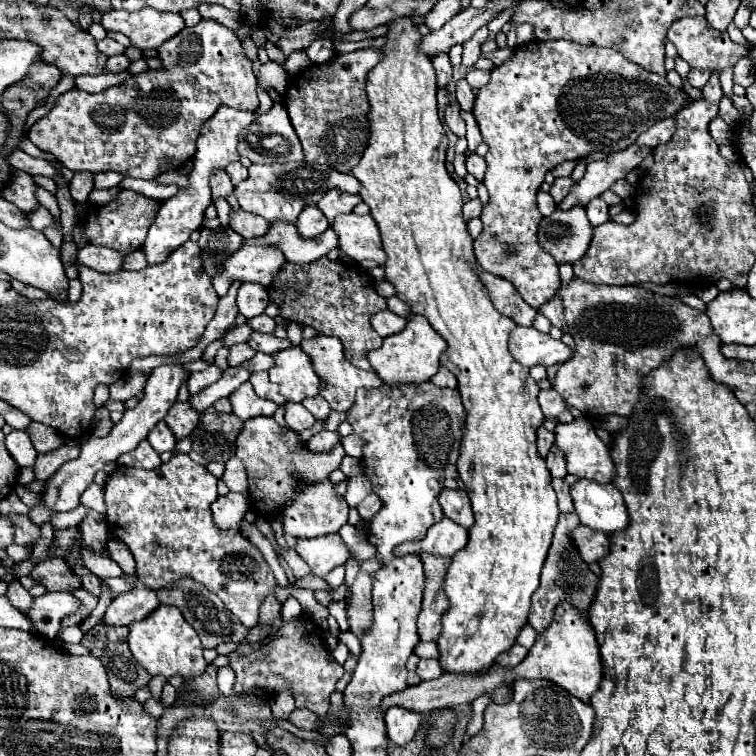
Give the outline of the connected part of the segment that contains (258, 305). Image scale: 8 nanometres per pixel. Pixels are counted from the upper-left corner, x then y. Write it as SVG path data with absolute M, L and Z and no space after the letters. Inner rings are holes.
M243 283L237 293L237 307L239 313L245 315L247 319L257 317L265 311L269 303L269 289L259 285L259 283Z

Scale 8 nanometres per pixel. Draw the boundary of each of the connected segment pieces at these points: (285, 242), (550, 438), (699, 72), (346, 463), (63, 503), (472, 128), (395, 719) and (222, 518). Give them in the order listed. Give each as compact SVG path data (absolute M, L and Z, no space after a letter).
M271 225L271 227L275 229L273 231L269 229L265 237L259 237L255 241L245 241L245 243L277 245L289 263L311 263L327 255L331 249L339 247L339 237L333 229L327 229L323 235L305 241L303 237L299 237L295 225Z
M539 427L539 431L537 431L537 447L539 447L539 455L541 455L543 459L547 457L553 441L555 441L555 435L553 435L551 431L547 431L545 427Z
M691 69L689 75L687 75L687 81L689 81L693 87L701 89L701 87L709 81L709 75L711 75L709 69Z
M349 455L343 459L343 463L341 463L339 469L341 469L347 477L363 473L363 465L361 465L361 461L359 461L359 459L353 459L353 457L349 457Z
M165 363L161 367L155 367L147 379L147 385L143 389L143 399L139 401L139 405L131 411L125 411L123 419L117 425L113 425L113 429L107 437L103 437L103 439L93 437L93 435L87 437L87 441L81 445L81 455L75 461L61 465L61 469L47 481L47 487L41 493L41 505L33 507L29 513L31 521L41 525L43 521L49 521L51 513L55 513L55 511L75 509L79 505L79 495L91 485L95 473L99 469L103 469L103 465L107 461L115 461L119 455L133 451L143 439L147 439L149 431L167 415L171 405L177 401L177 391L187 381L187 377L189 377L189 371L185 369L183 363Z
M461 111L461 117L467 121L467 141L469 141L469 151L473 153L477 149L477 145L481 143L481 133L479 133L477 121L469 111Z
M389 709L385 713L387 737L395 745L407 745L413 739L419 723L421 723L419 713L407 713L405 709Z
M229 493L225 497L217 497L217 501L211 505L213 521L219 531L241 531L241 523L247 509L249 509L247 495L241 493Z

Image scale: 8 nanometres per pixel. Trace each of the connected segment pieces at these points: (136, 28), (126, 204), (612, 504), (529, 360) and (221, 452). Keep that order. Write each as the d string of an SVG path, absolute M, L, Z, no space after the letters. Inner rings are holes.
M151 7L139 11L109 11L103 13L101 25L107 31L119 31L131 39L135 47L157 49L167 39L177 35L185 23L179 13L161 13Z
M123 189L115 201L99 207L99 205L91 205L91 209L87 211L87 217L83 219L85 225L85 235L89 237L91 243L95 245L105 245L105 247L113 247L119 249L123 253L131 253L135 249L139 249L147 237L147 229L151 225L151 221L155 219L155 213L159 209L159 201L155 199L147 199L145 195L139 195L135 191L127 191Z
M579 479L571 487L571 497L575 513L585 527L611 535L625 531L631 523L623 495L613 483L601 485L591 479Z
M515 327L509 337L509 351L515 361L525 367L557 365L573 357L573 349L561 339L553 339L535 327Z
M213 407L201 413L201 425L195 429L193 451L203 455L207 461L225 463L235 455L235 441L243 423L231 413L215 413Z

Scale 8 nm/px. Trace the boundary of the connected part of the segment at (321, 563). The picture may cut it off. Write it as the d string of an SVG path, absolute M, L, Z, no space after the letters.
M339 533L327 535L327 537L297 539L295 551L311 567L311 573L323 579L329 575L331 569L335 569L337 565L343 565L349 559L349 553Z

